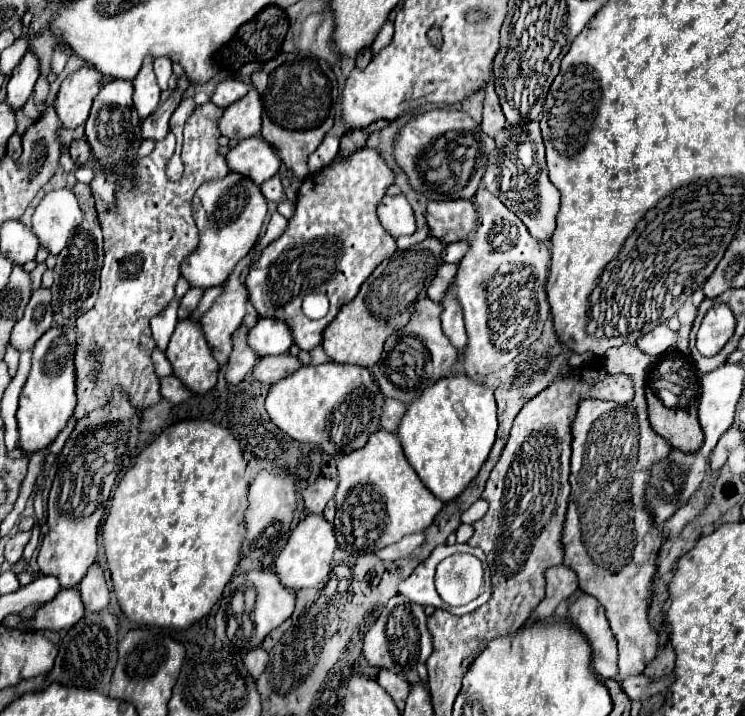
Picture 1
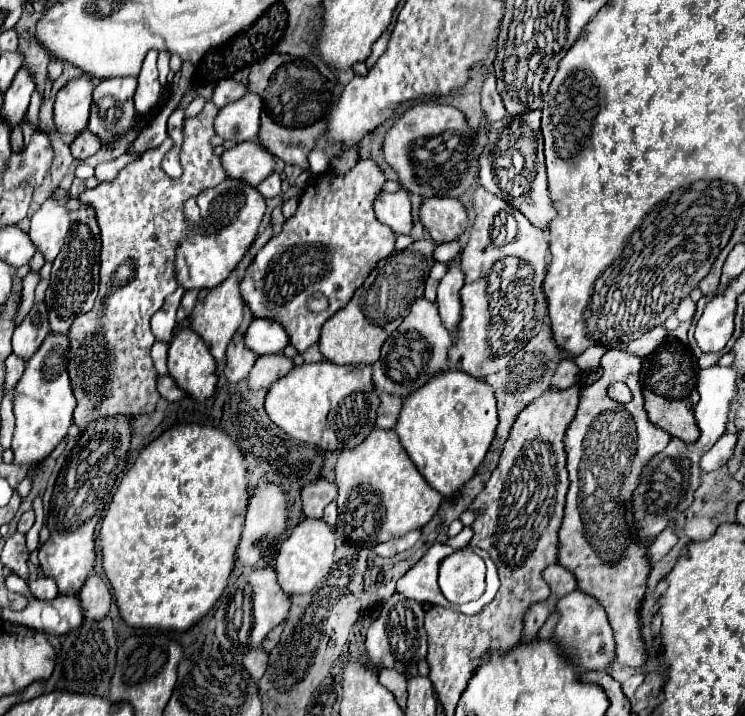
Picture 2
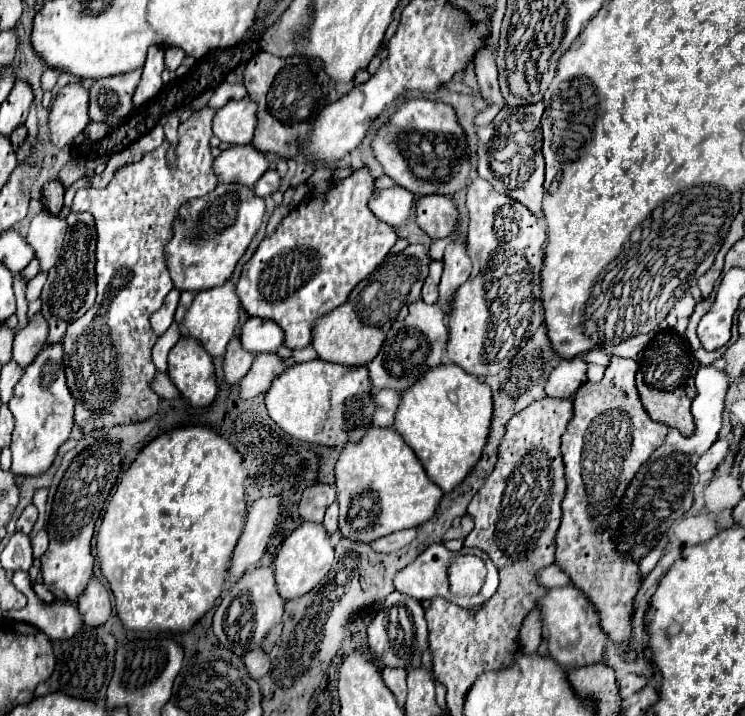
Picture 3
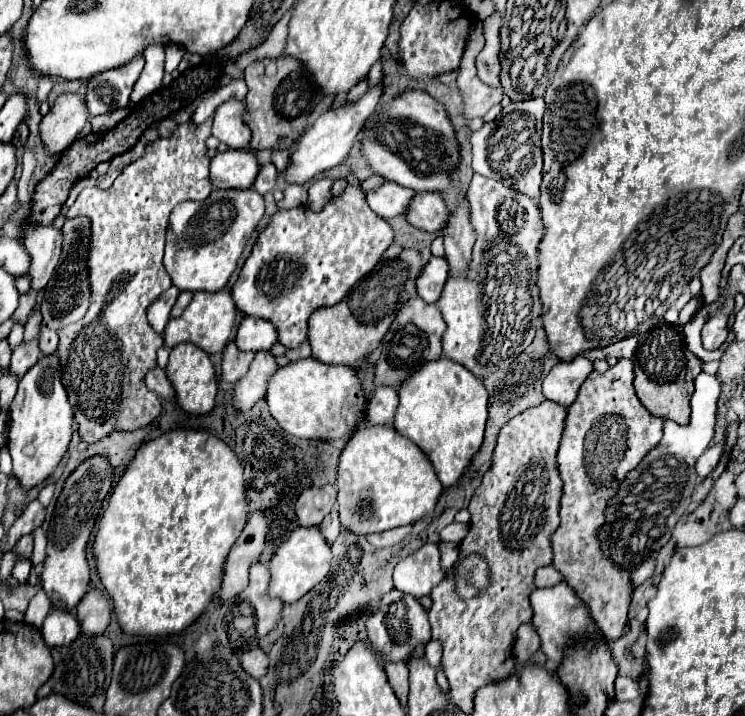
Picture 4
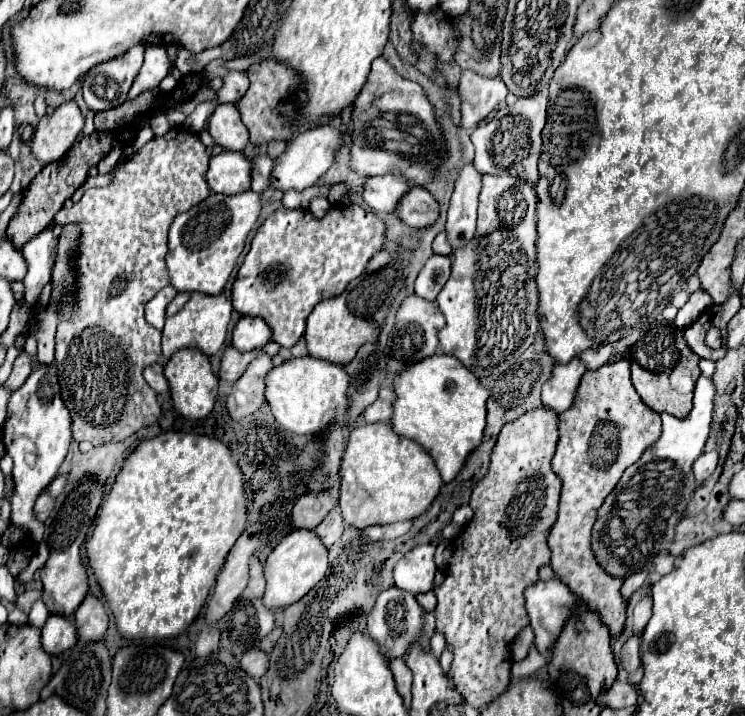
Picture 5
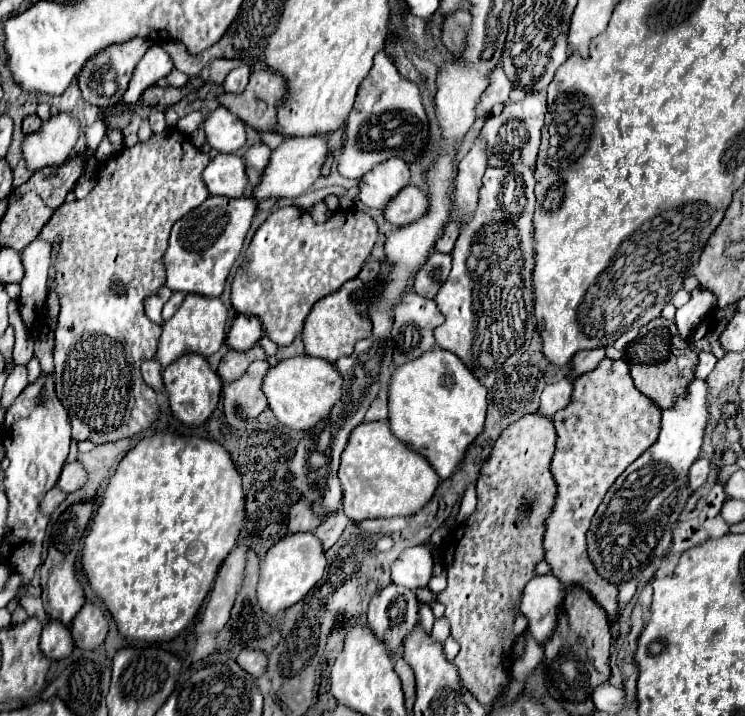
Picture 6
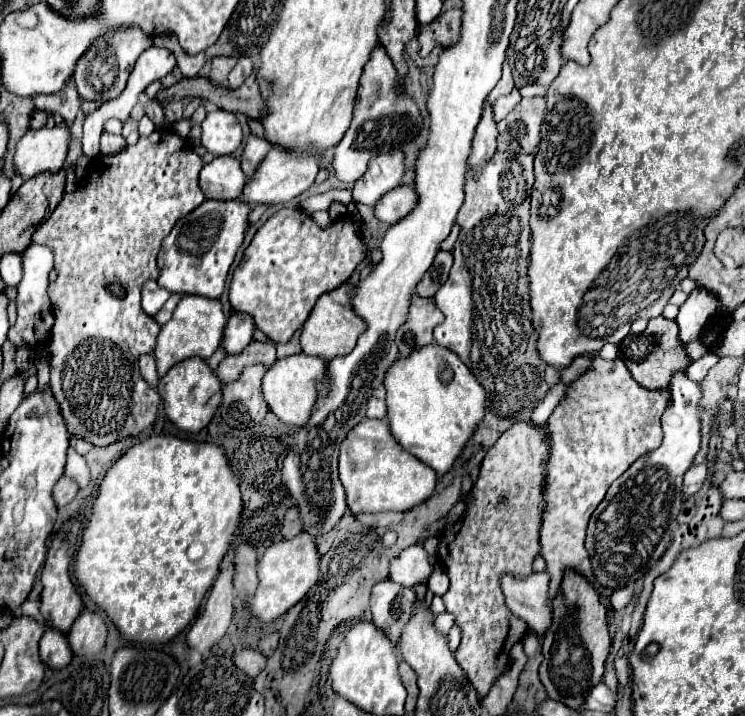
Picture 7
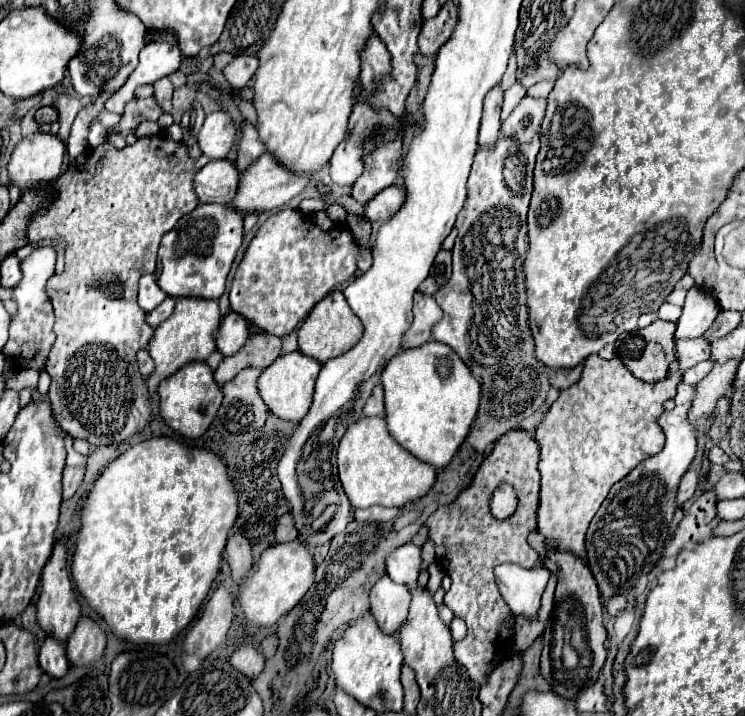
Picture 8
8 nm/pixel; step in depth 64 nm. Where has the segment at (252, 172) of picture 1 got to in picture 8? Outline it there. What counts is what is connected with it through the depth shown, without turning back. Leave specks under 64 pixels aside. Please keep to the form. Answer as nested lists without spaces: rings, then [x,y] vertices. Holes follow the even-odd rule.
[[[210,160],[198,170],[194,190],[200,196],[200,202],[228,204],[232,196],[236,196],[236,182],[240,182],[240,170],[232,160]]]

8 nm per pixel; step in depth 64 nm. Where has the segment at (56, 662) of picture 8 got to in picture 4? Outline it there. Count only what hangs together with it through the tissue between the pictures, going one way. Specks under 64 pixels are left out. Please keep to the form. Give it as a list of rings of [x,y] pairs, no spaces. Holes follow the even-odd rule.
[[[52,608],[42,622],[42,636],[48,646],[64,646],[76,640],[80,624],[70,610]]]

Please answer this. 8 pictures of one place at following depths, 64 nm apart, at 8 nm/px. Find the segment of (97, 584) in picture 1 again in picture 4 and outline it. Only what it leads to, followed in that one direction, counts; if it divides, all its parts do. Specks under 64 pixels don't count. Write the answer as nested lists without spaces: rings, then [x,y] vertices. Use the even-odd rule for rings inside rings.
[[[90,588],[76,606],[76,616],[80,620],[82,632],[90,636],[102,634],[110,624],[110,604],[108,598],[102,594],[102,590]]]

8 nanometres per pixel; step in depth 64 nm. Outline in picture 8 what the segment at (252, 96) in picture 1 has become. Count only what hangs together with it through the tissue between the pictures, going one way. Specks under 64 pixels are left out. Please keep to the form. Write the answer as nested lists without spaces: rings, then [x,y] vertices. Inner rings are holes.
[[[218,110],[206,116],[204,126],[198,134],[198,146],[210,160],[226,158],[230,148],[236,144],[238,134],[238,126],[232,122],[228,112]]]

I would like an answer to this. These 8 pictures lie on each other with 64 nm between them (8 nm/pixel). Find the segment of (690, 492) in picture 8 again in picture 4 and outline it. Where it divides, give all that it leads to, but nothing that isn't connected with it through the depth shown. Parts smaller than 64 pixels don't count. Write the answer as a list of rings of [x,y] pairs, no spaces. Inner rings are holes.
[[[714,444],[708,448],[708,452],[704,452],[704,456],[700,456],[700,460],[696,462],[696,472],[700,478],[706,478],[718,464],[720,456],[722,456],[724,446],[722,444]]]

